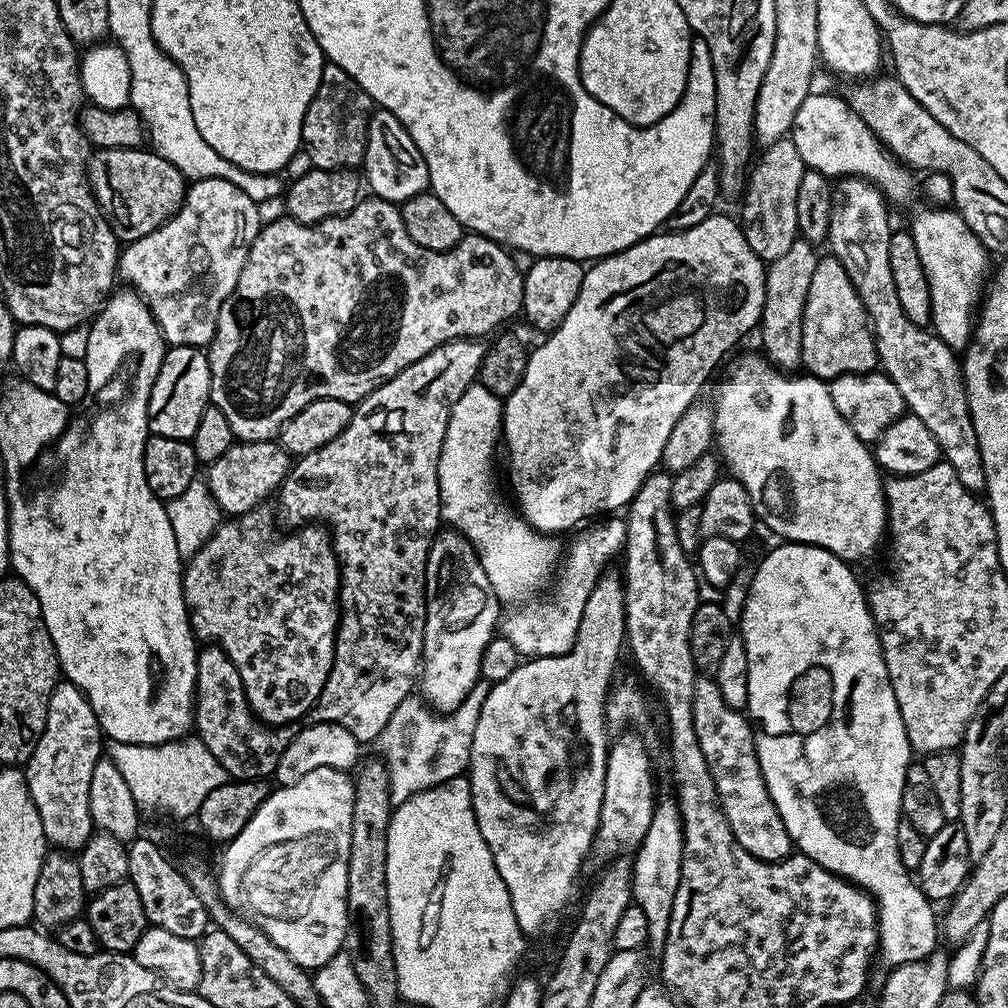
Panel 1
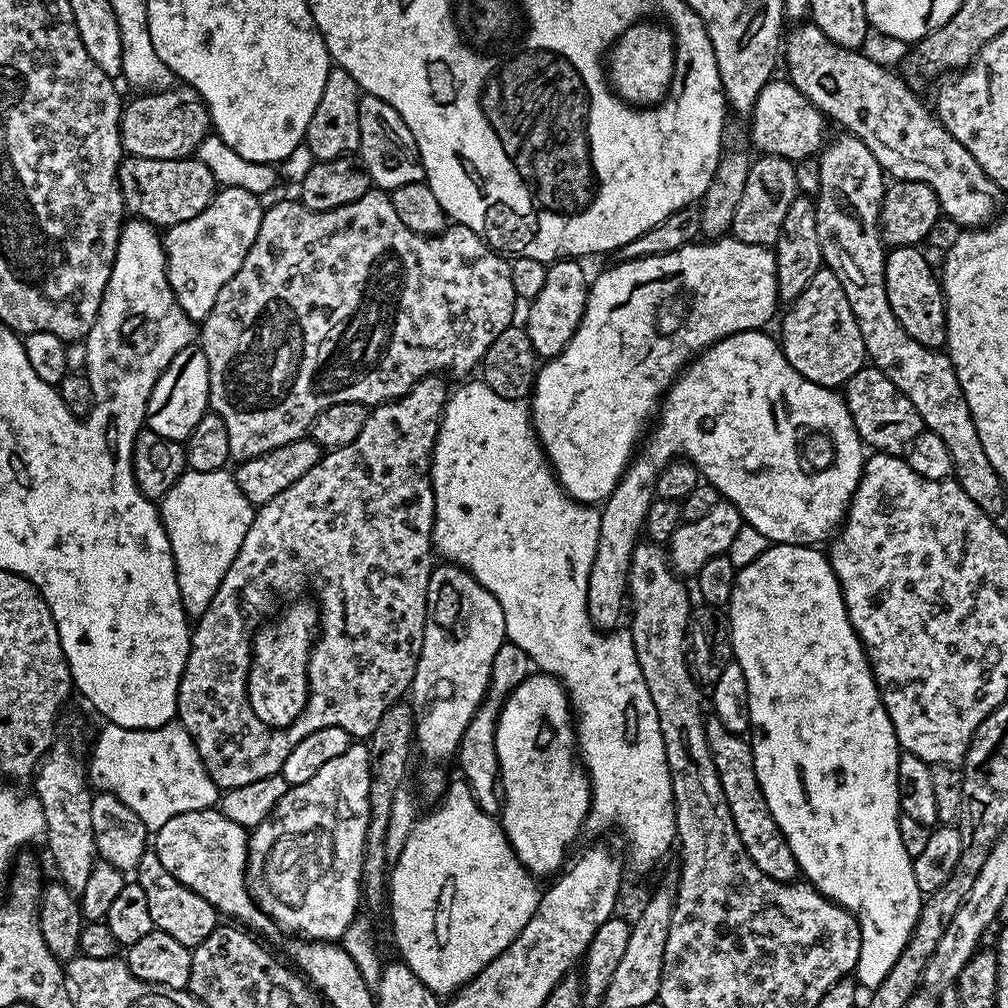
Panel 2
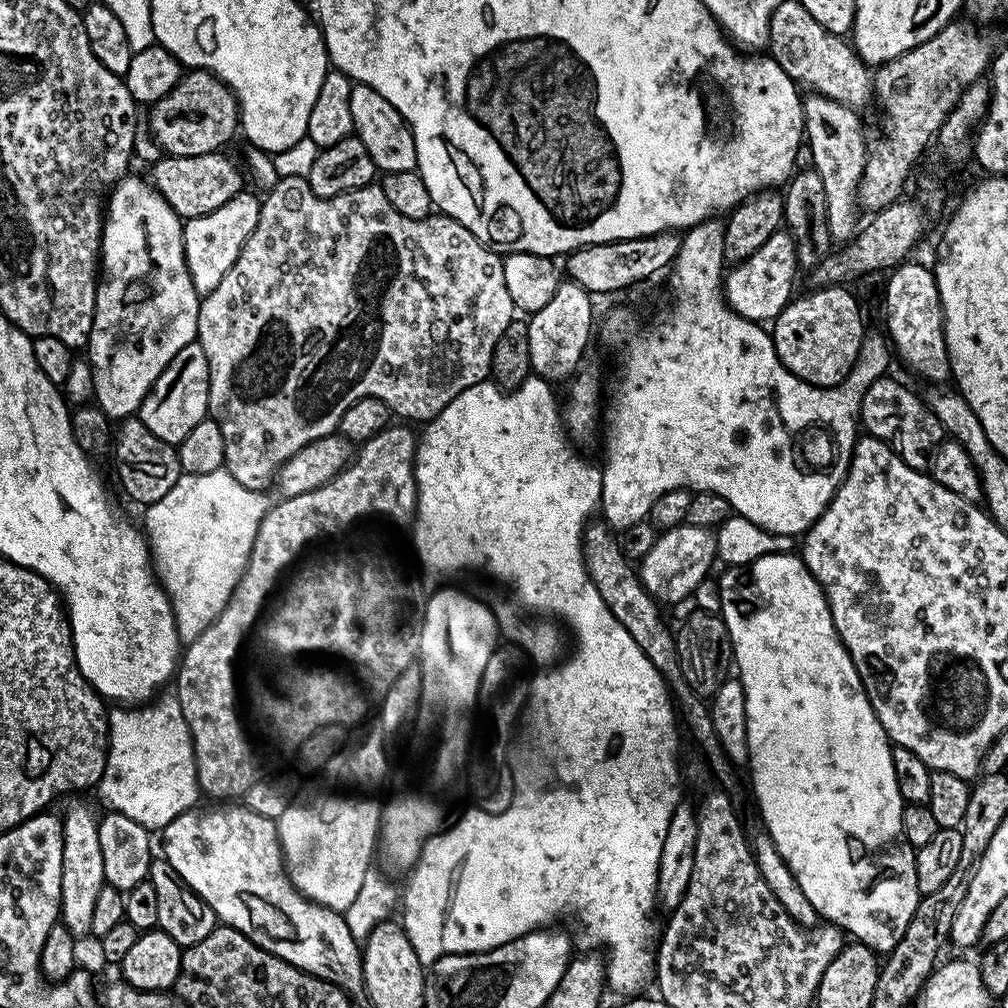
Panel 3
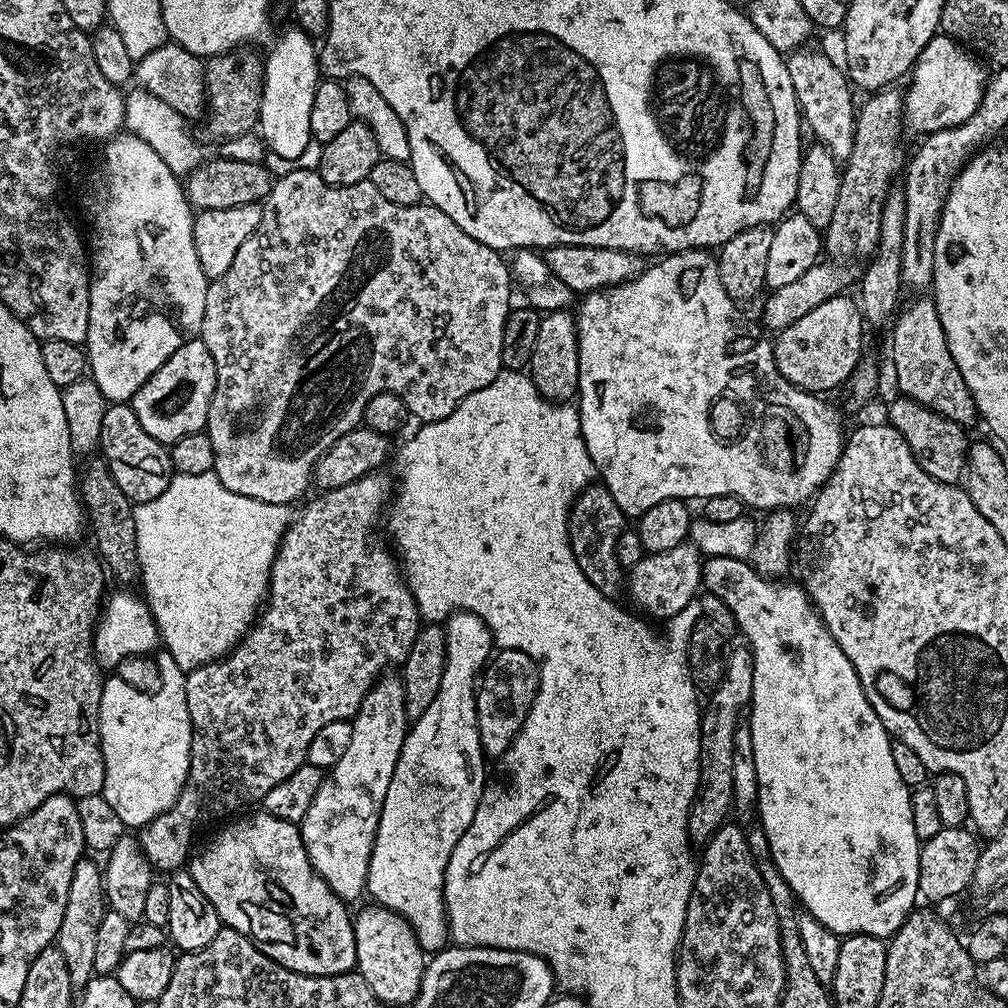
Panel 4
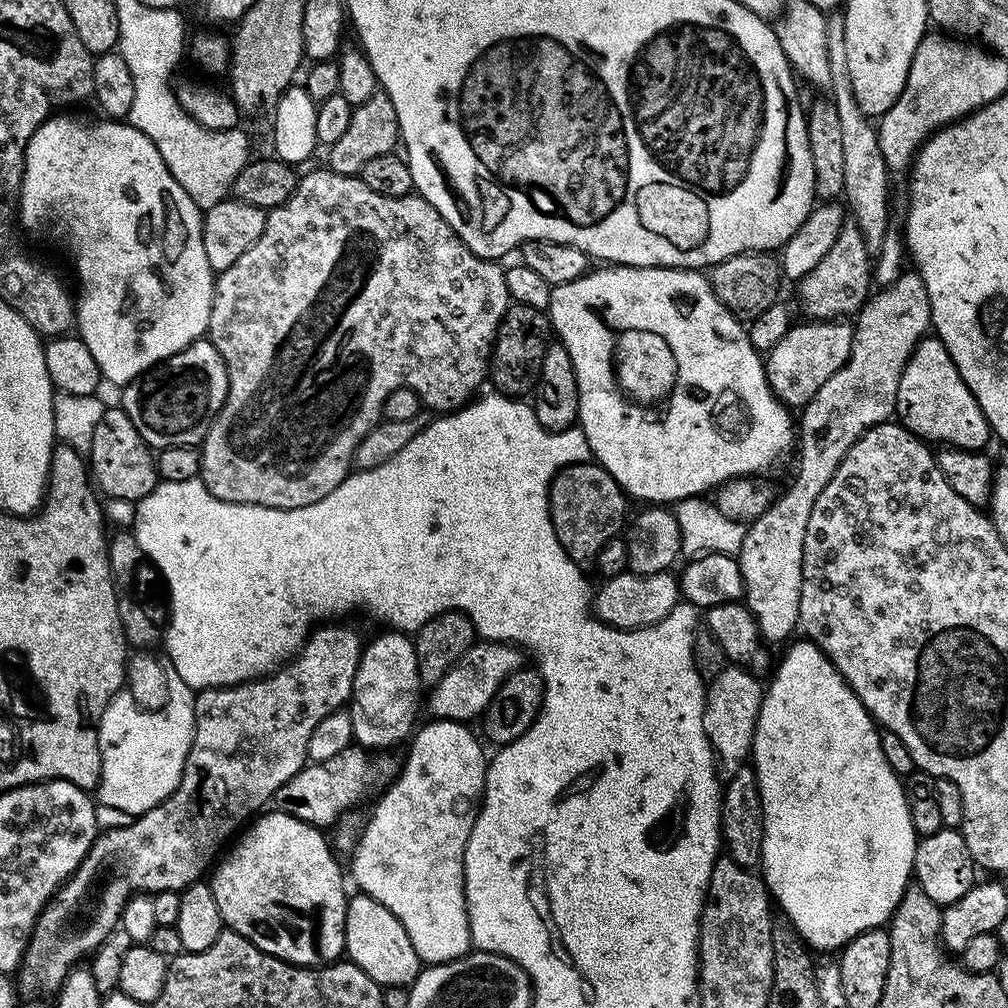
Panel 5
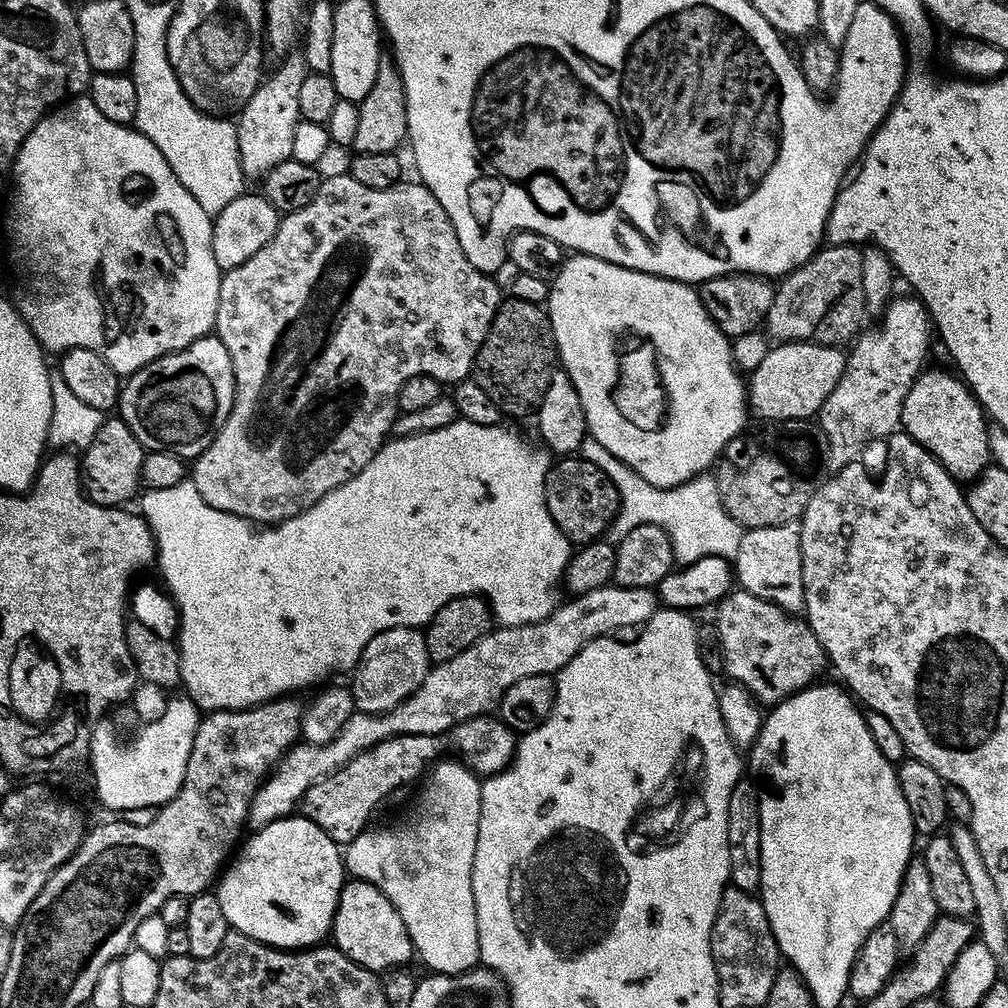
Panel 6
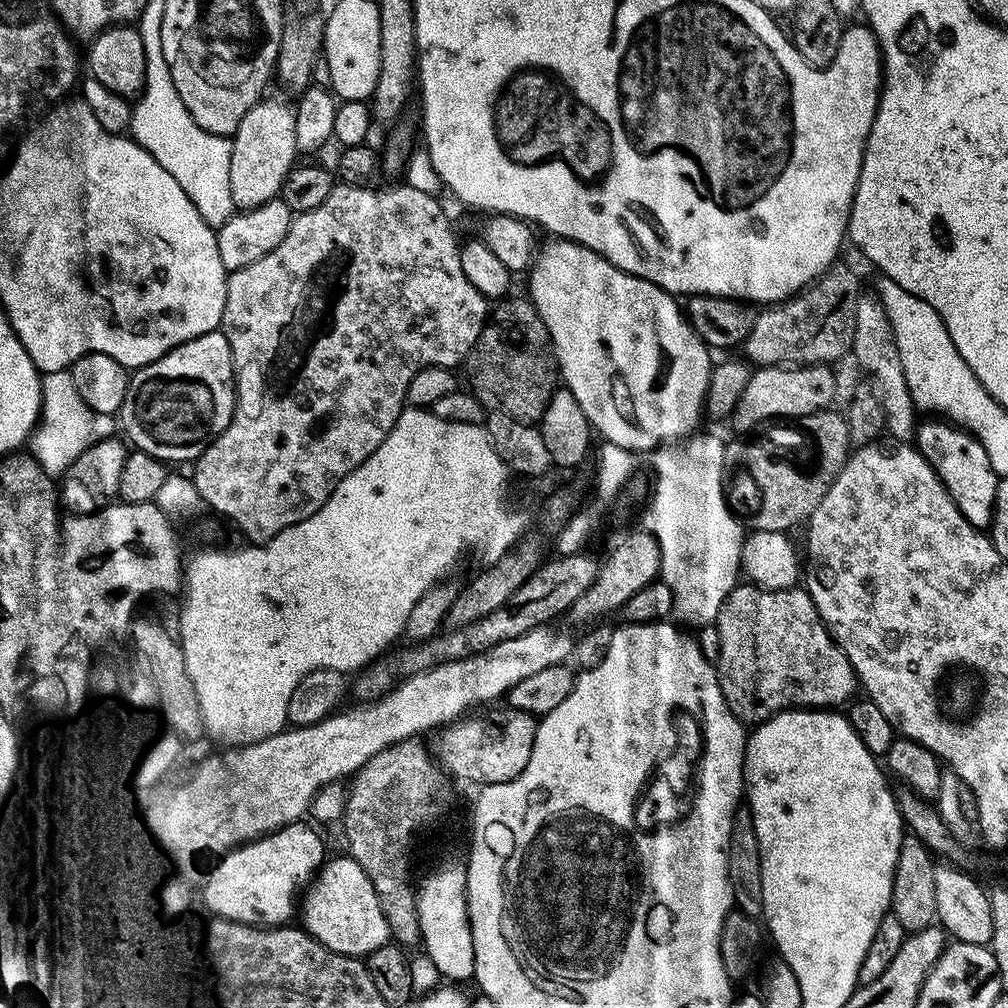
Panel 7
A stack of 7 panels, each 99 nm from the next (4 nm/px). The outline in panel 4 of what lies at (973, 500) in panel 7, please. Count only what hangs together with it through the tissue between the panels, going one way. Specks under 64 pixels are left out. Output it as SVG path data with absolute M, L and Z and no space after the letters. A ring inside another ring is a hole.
M931 299L916 300L906 308L891 325L892 364L896 367L899 391L954 422L965 426L977 423L978 413L972 391L966 386L966 378L962 378L962 370L958 370L954 362L954 354L950 354L935 303Z

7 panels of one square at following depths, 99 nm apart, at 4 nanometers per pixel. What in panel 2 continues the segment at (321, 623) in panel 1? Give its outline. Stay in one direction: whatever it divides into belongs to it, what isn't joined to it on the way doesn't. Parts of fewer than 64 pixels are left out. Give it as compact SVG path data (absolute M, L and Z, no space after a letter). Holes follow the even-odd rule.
M304 598L293 599L293 604L277 620L261 623L251 637L248 701L254 714L258 714L258 718L271 728L285 728L293 724L308 701L308 659L320 627L320 610L311 599L300 599Z

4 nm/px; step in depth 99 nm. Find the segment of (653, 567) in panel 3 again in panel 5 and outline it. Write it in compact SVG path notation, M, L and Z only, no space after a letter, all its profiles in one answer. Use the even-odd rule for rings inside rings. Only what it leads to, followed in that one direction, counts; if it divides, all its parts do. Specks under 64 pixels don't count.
M671 571L658 574L639 576L633 572L623 572L617 576L607 577L604 585L594 592L594 599L590 605L595 619L612 628L645 628L654 626L666 618L674 610L674 606L681 603L680 581Z

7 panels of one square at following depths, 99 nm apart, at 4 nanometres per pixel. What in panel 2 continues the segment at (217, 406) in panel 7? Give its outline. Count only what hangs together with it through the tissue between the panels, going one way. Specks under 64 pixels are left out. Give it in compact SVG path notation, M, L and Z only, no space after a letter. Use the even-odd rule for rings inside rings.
M198 346L183 348L174 354L170 366L166 366L150 394L147 431L158 434L164 440L183 442L188 439L190 430L198 426L198 418L202 418L209 408L206 354Z

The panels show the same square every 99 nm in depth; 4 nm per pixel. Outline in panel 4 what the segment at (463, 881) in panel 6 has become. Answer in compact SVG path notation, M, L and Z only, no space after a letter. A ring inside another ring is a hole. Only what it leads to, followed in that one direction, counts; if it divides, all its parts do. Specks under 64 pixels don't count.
M453 612L443 625L443 629L444 641L446 642L446 666L442 674L442 686L438 686L436 700L430 702L430 706L426 706L426 714L422 714L415 720L408 729L407 738L404 739L402 754L398 758L398 766L394 766L394 778L390 778L390 790L386 790L386 802L380 811L378 830L376 831L374 846L370 854L368 887L366 889L367 895L369 897L372 895L376 899L373 901L377 905L386 907L391 912L396 912L408 921L408 925L414 930L421 948L428 954L435 954L441 951L449 943L448 914L444 911L444 875L446 874L446 866L450 862L450 854L454 854L454 846L458 846L458 838L462 838L462 834L466 834L466 830L470 830L470 822L474 822L474 814L478 810L480 800L486 791L486 783L484 784L484 763L486 763L486 757L484 755L484 747L480 745L480 735L476 725L476 689L478 687L478 673L487 665L494 652L492 631L486 626L486 622L482 622L482 618L478 618L472 612Z

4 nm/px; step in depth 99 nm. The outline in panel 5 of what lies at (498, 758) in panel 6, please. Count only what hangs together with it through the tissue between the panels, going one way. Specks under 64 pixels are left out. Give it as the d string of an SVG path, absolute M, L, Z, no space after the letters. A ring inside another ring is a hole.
M353 746L340 751L339 754L334 754L334 758L330 758L329 760L305 763L301 772L294 774L294 778L290 778L290 782L286 782L276 791L274 797L275 807L279 811L290 814L307 824L312 824L318 829L327 829L327 824L334 823L336 816L350 811L367 792L374 791L373 793L375 793L377 790L391 784L399 776L402 760L399 755L397 757L392 755L396 754L388 750L380 750L375 754L370 754L367 748Z

